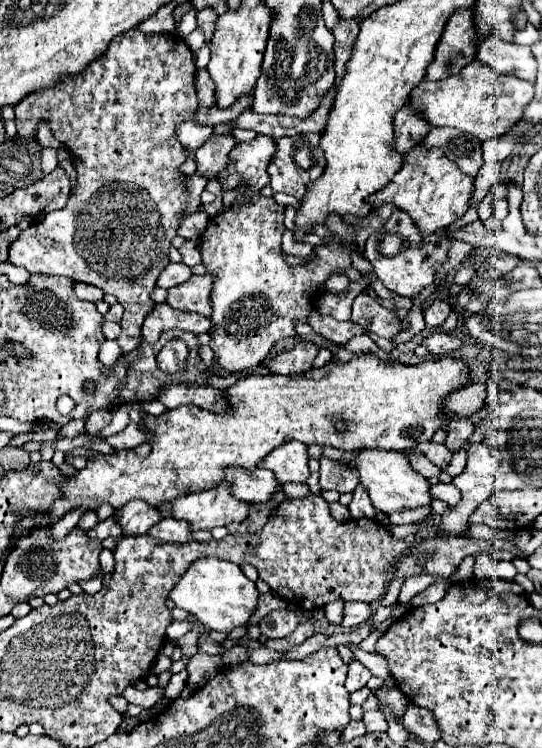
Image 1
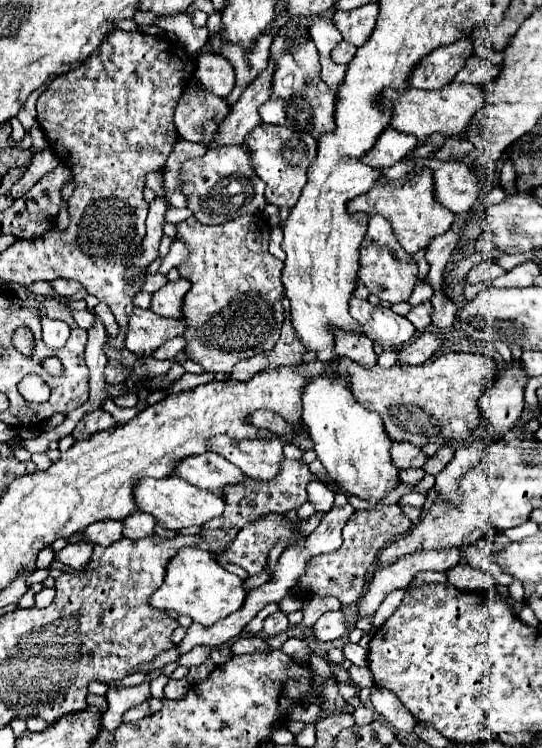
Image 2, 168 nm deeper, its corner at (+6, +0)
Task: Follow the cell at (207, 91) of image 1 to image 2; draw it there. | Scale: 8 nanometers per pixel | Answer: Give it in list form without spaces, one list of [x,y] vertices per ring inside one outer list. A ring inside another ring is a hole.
[[[208,89],[186,93],[176,107],[174,125],[182,139],[208,145],[218,133],[222,119],[226,119],[226,111],[230,111],[228,103]]]

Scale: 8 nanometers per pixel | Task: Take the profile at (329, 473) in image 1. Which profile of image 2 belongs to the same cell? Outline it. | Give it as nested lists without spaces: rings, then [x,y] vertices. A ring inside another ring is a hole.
[[[284,459],[282,471],[274,479],[260,481],[260,479],[246,477],[246,483],[238,483],[238,487],[226,487],[226,491],[222,493],[222,499],[226,499],[226,511],[218,519],[212,519],[210,523],[202,525],[202,531],[198,533],[202,537],[202,543],[198,543],[198,547],[208,551],[216,559],[218,549],[228,547],[234,541],[234,535],[238,535],[238,531],[246,523],[252,523],[254,519],[258,519],[266,513],[286,513],[292,509],[300,509],[300,501],[306,501],[306,497],[308,497],[306,485],[310,479],[314,479],[314,477],[308,471],[308,465],[302,465],[300,461]]]

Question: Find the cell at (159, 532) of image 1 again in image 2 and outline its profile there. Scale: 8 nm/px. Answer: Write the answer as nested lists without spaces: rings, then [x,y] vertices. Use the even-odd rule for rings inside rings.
[[[132,513],[124,519],[124,529],[122,535],[128,539],[142,539],[154,533],[154,517],[146,515],[146,513]]]

